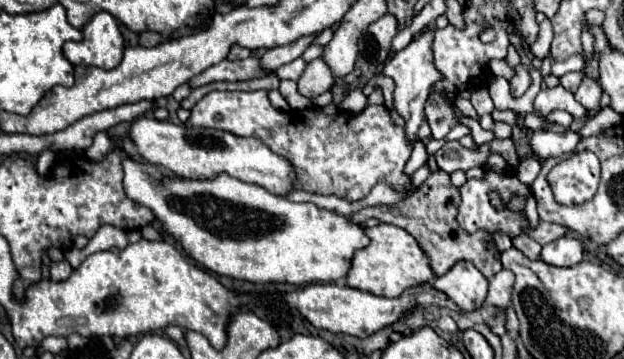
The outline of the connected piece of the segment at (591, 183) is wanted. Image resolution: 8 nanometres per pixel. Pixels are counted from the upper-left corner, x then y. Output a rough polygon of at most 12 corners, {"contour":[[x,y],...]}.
{"contour":[[577,152],[547,182],[563,206],[589,202],[599,186],[599,160]]}

